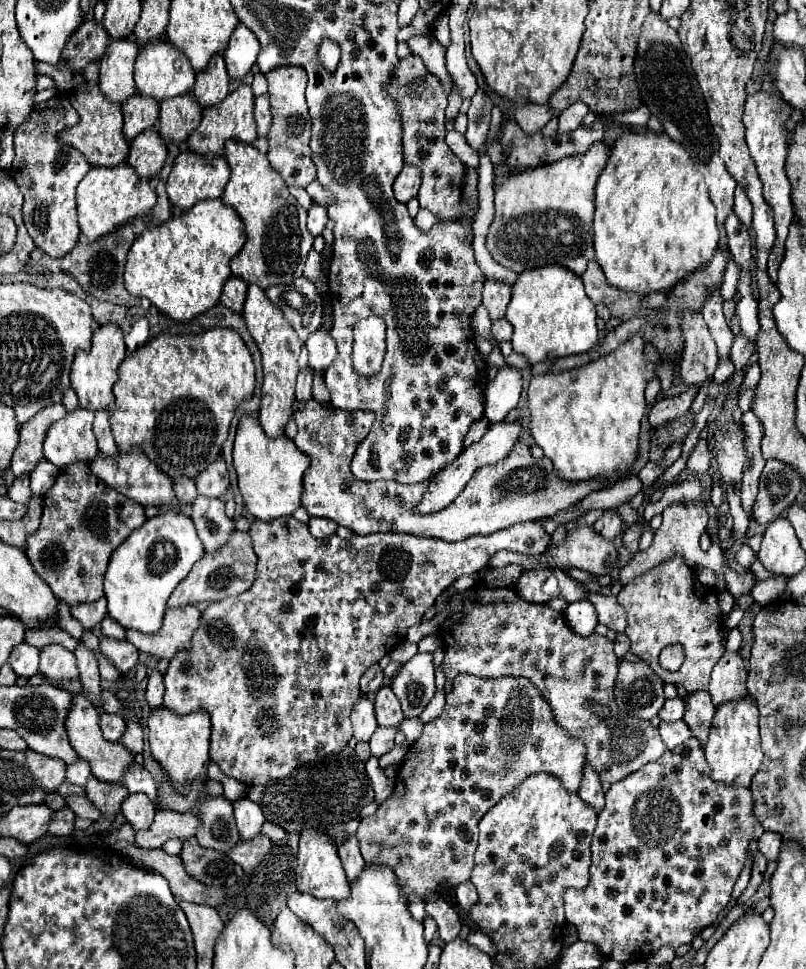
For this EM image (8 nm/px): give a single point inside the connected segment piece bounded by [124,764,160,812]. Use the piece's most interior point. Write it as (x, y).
(136, 779)

